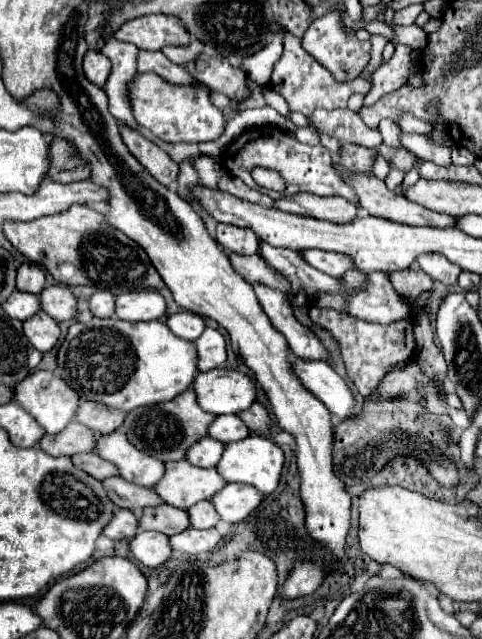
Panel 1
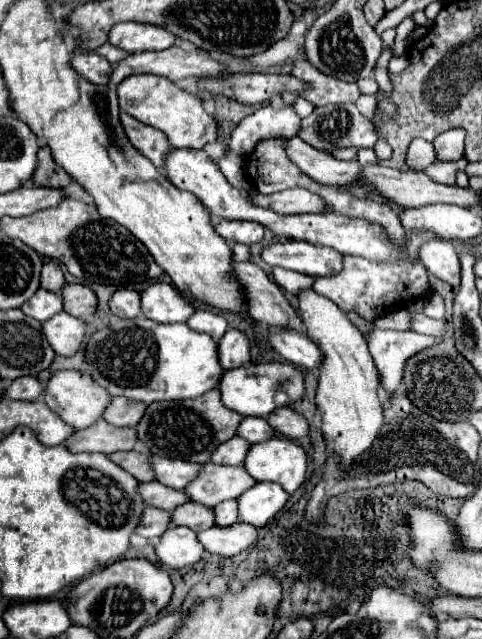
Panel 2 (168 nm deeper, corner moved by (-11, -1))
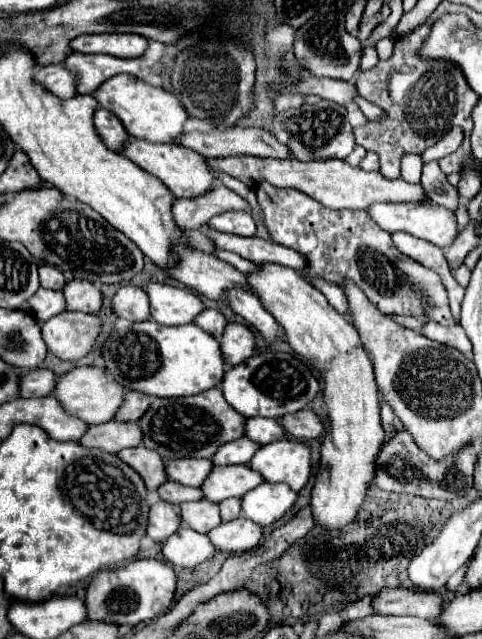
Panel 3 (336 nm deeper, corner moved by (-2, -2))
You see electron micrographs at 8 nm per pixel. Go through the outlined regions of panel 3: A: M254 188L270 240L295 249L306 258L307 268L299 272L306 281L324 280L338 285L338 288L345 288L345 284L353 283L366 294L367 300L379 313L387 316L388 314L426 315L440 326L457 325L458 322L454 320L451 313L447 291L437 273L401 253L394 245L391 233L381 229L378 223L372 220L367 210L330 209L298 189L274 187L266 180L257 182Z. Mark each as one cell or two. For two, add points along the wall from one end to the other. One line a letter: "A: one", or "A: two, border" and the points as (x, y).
A: one

